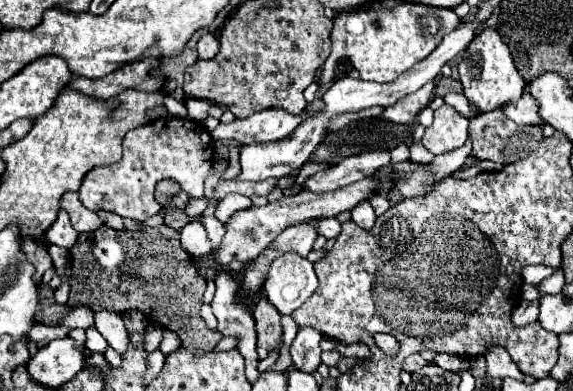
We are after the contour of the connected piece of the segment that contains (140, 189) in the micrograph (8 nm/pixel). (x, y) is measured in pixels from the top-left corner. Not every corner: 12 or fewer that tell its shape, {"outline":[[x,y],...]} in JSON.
{"outline":[[160,118],[124,138],[124,156],[78,190],[94,212],[146,220],[154,188],[204,196],[212,136]]}

